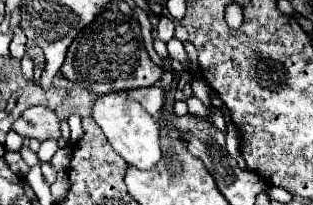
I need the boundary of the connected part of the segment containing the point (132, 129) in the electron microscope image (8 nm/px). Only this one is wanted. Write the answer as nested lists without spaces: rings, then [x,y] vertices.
[[[110,92],[110,94],[100,96],[94,104],[92,118],[102,128],[108,142],[112,144],[112,148],[130,166],[136,166],[140,170],[148,170],[160,162],[162,148],[160,148],[160,128],[158,128],[156,120],[136,100],[128,98],[124,92]]]

